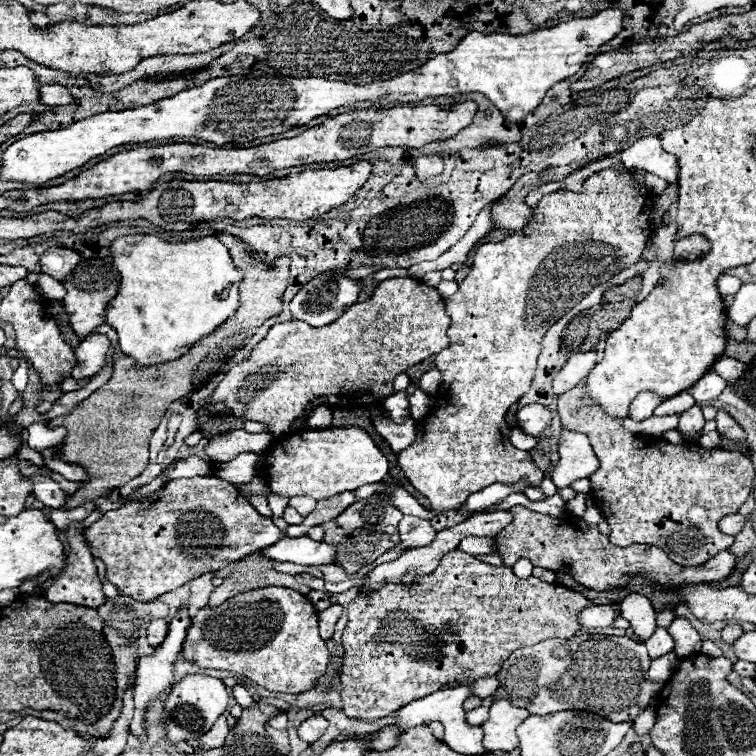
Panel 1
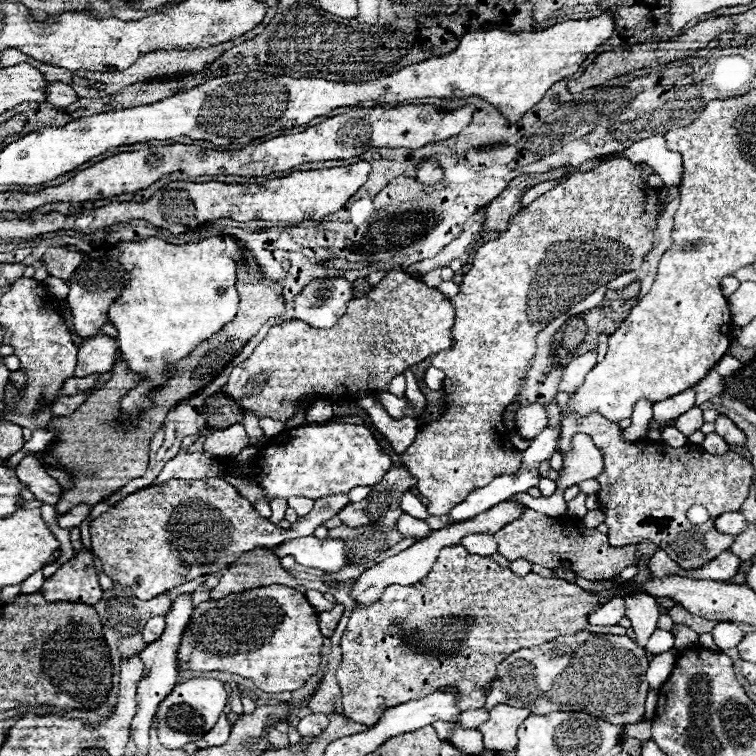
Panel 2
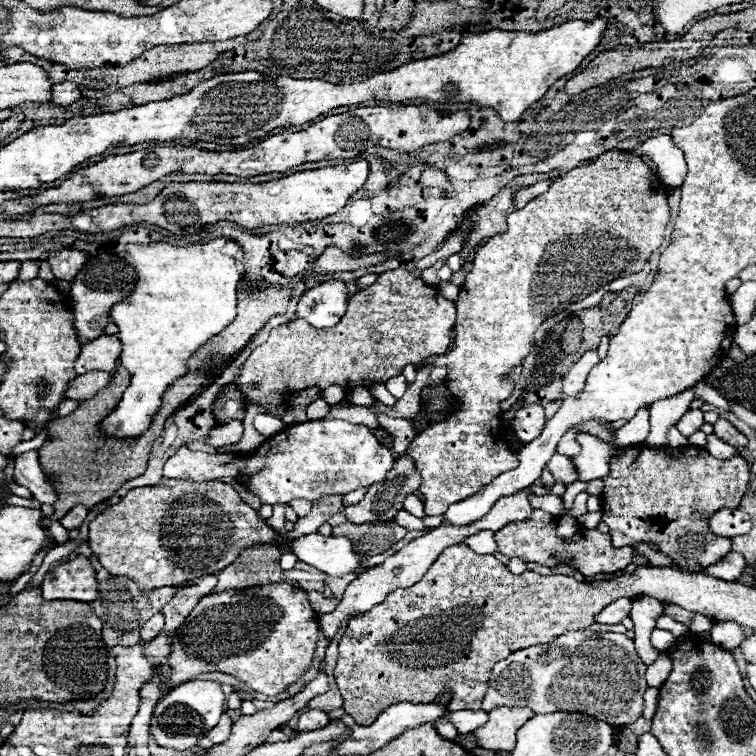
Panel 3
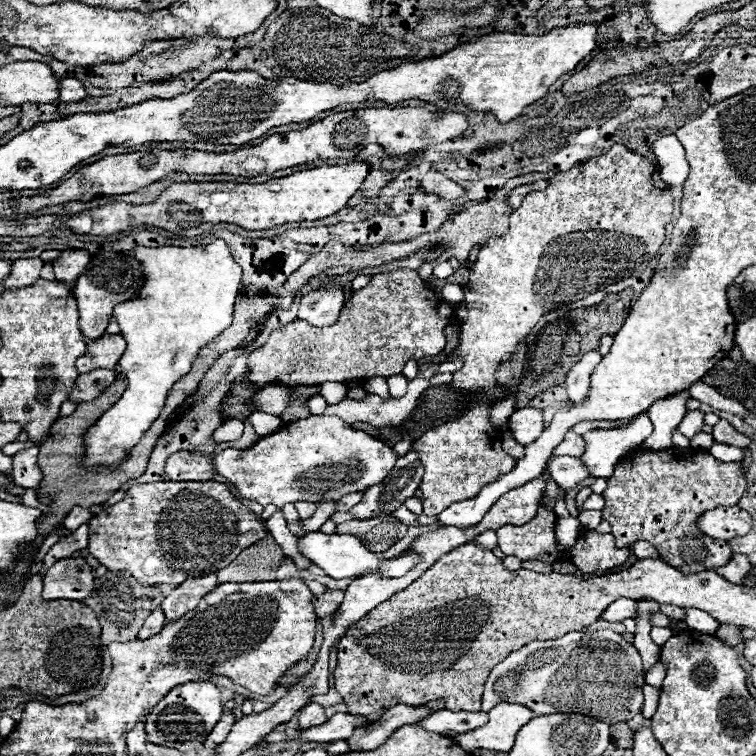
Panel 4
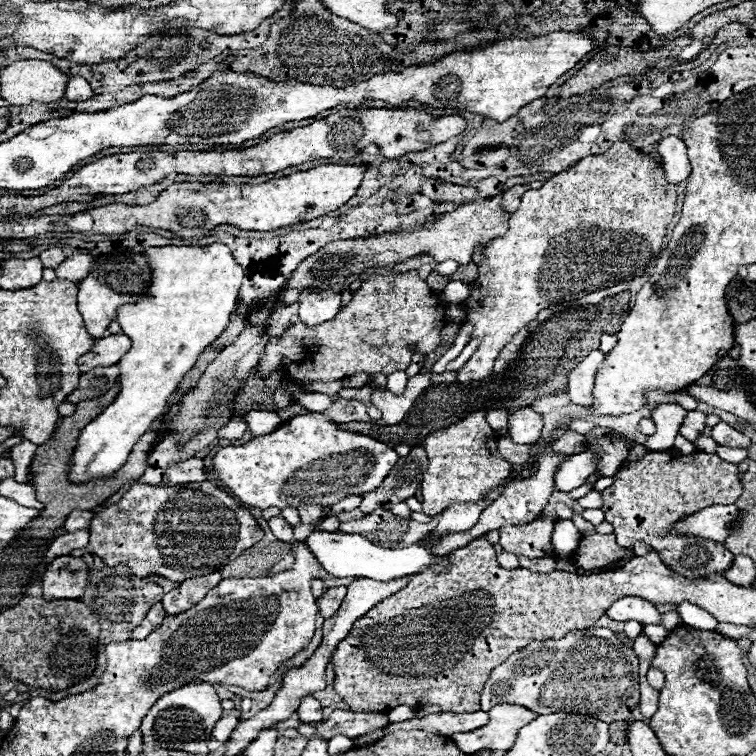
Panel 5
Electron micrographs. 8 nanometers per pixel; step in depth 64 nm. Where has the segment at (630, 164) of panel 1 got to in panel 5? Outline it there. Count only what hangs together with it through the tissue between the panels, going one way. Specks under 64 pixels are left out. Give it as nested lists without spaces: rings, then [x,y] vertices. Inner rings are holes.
[[[668,136],[658,144],[662,164],[666,168],[666,180],[678,184],[690,176],[690,162],[686,154],[686,144],[678,136]]]

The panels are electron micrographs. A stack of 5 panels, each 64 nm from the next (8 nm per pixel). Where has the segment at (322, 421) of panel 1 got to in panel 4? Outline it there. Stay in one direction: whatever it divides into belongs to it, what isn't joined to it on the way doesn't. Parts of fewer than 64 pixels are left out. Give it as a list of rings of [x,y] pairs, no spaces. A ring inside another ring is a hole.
[[[316,394],[316,396],[310,396],[308,398],[308,408],[310,408],[310,414],[324,414],[324,410],[326,410],[326,400],[320,396],[320,394]]]

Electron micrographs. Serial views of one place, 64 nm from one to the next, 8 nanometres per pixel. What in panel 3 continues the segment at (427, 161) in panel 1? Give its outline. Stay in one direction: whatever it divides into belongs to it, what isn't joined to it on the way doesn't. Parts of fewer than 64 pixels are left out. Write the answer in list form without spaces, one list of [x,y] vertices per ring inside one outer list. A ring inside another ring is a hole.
[[[428,168],[428,170],[424,170],[420,182],[422,182],[424,186],[428,186],[428,188],[444,188],[446,192],[452,192],[452,184],[448,182],[446,174],[444,174],[442,170],[438,170],[438,168]]]

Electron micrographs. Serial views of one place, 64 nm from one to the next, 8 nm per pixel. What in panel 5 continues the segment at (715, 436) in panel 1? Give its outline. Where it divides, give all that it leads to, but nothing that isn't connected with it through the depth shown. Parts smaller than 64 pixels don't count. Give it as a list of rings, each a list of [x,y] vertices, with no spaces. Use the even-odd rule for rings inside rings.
[[[718,446],[716,454],[718,454],[722,460],[730,462],[730,464],[740,464],[740,462],[746,460],[746,456],[748,456],[746,448],[728,448],[728,446]]]

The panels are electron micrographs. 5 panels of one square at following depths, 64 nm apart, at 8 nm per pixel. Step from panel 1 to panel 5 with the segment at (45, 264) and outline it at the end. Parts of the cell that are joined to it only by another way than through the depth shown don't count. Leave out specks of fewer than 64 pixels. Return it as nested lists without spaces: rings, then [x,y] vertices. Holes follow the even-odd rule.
[[[76,250],[72,254],[68,252],[66,260],[56,268],[56,276],[60,280],[80,282],[90,274],[90,268],[92,268],[92,256],[88,254],[88,250]]]

